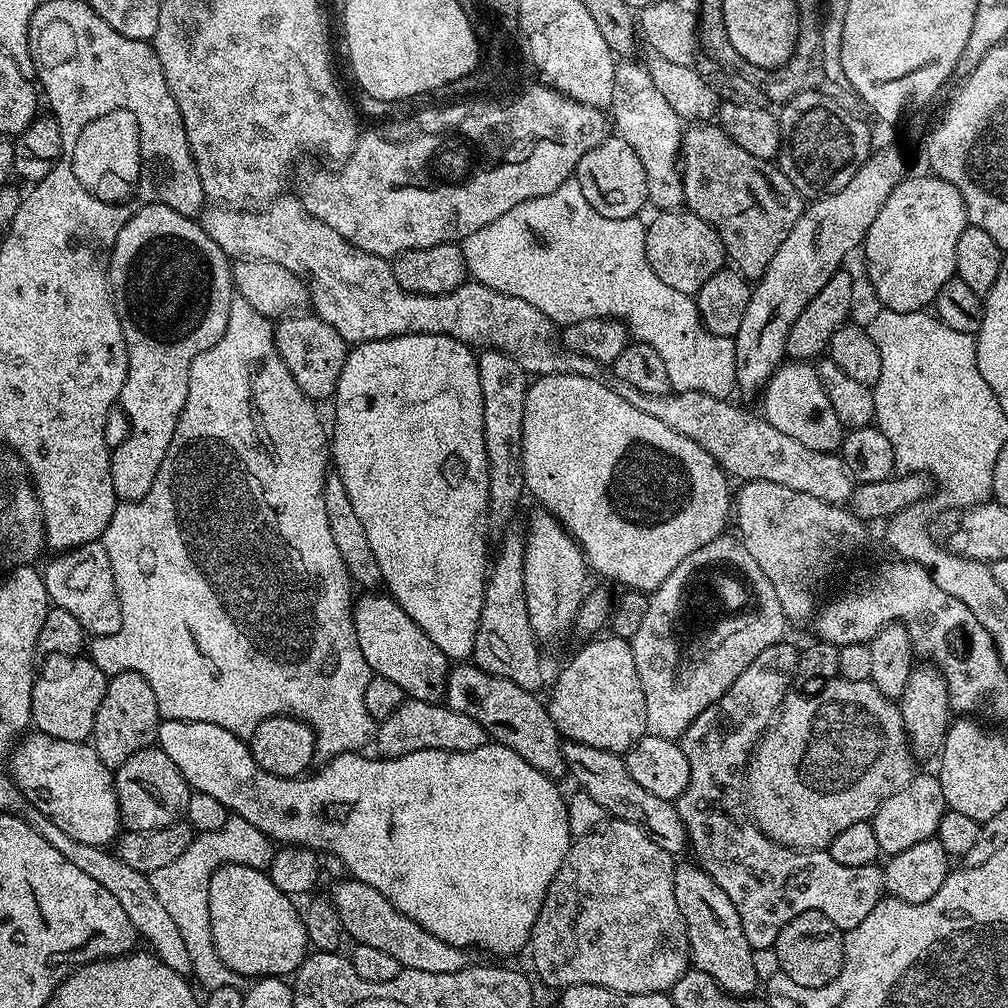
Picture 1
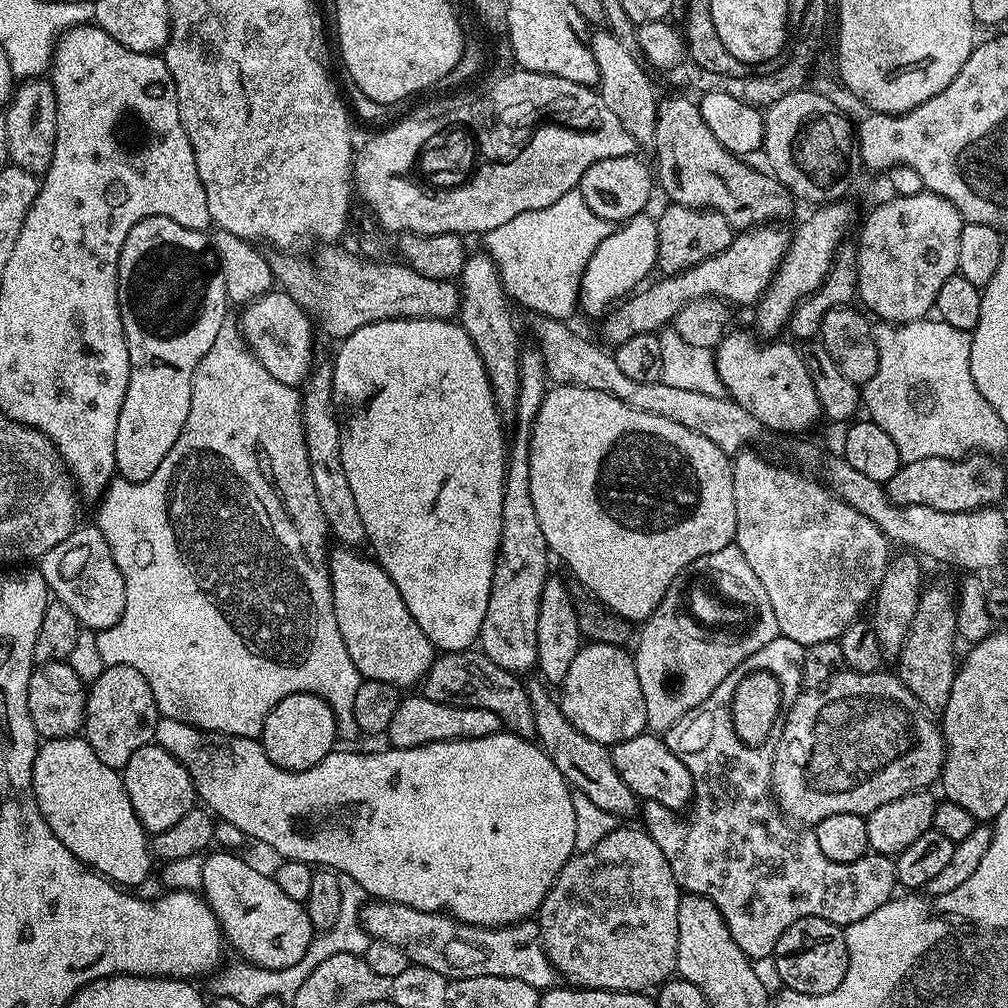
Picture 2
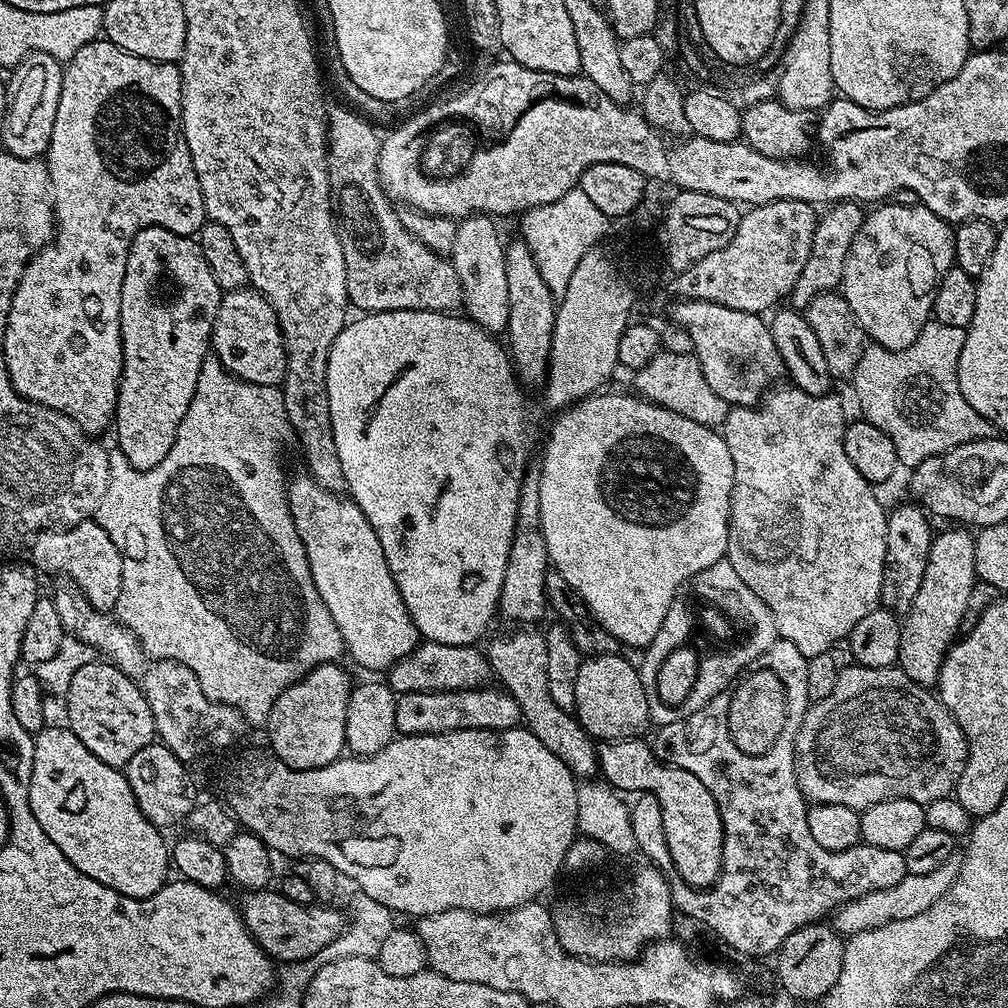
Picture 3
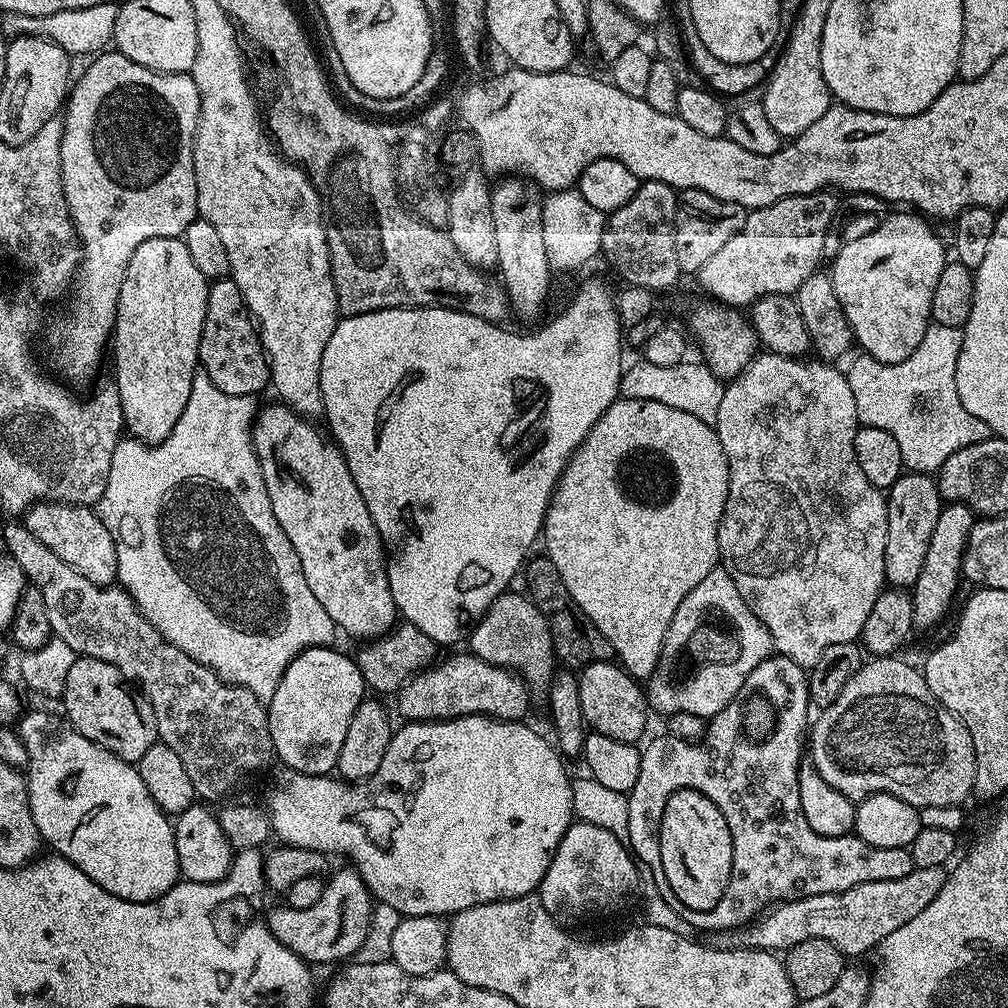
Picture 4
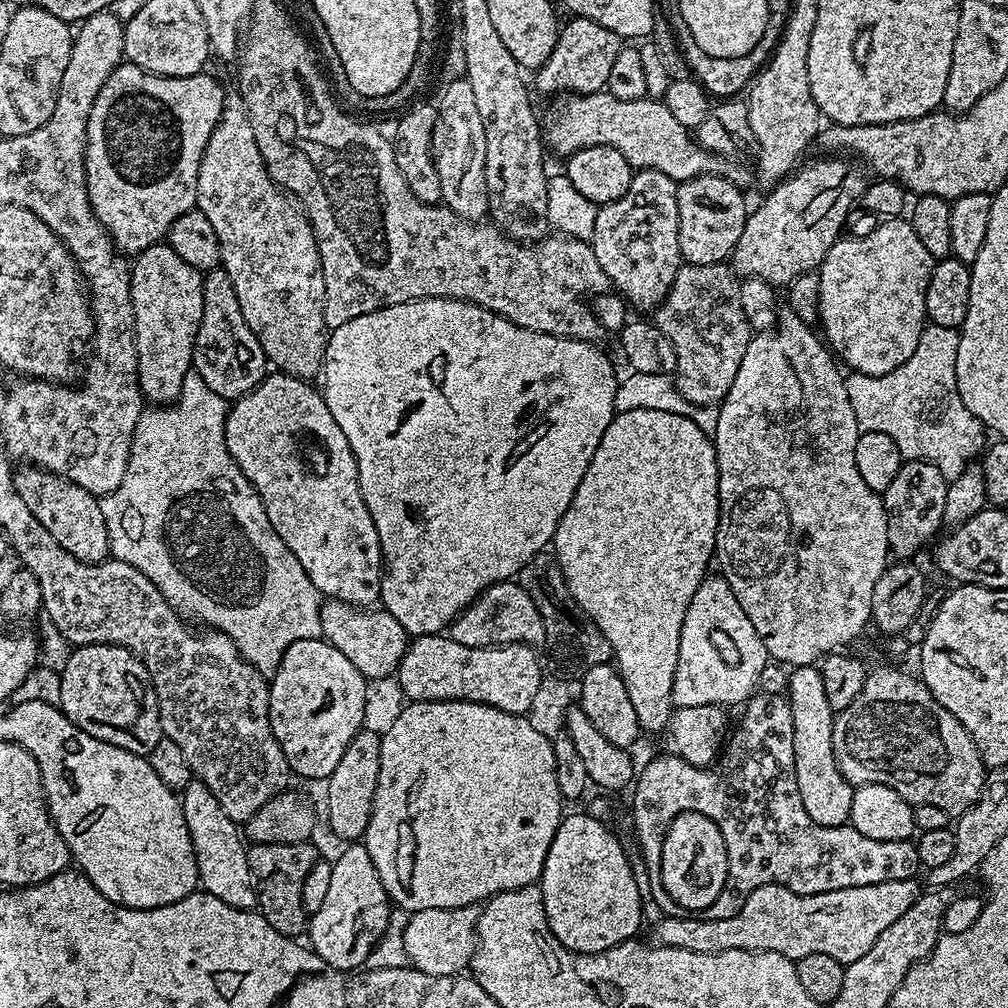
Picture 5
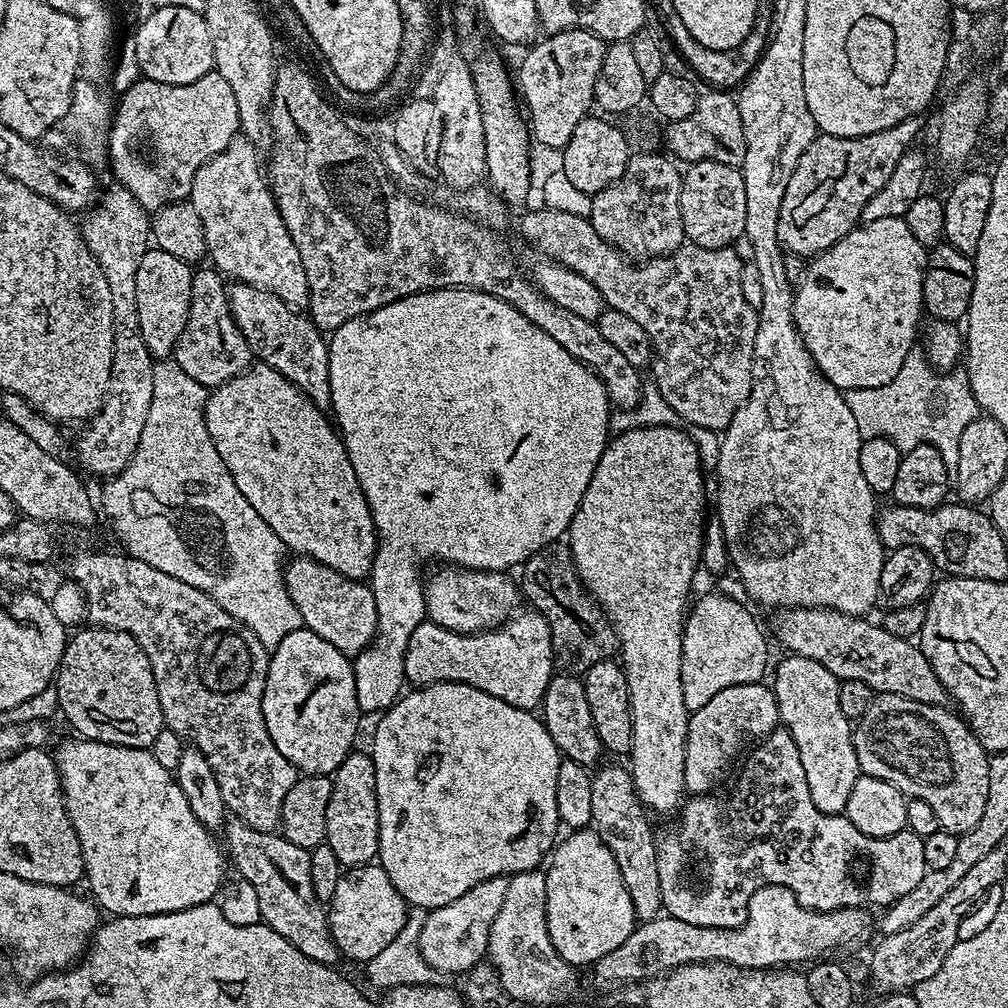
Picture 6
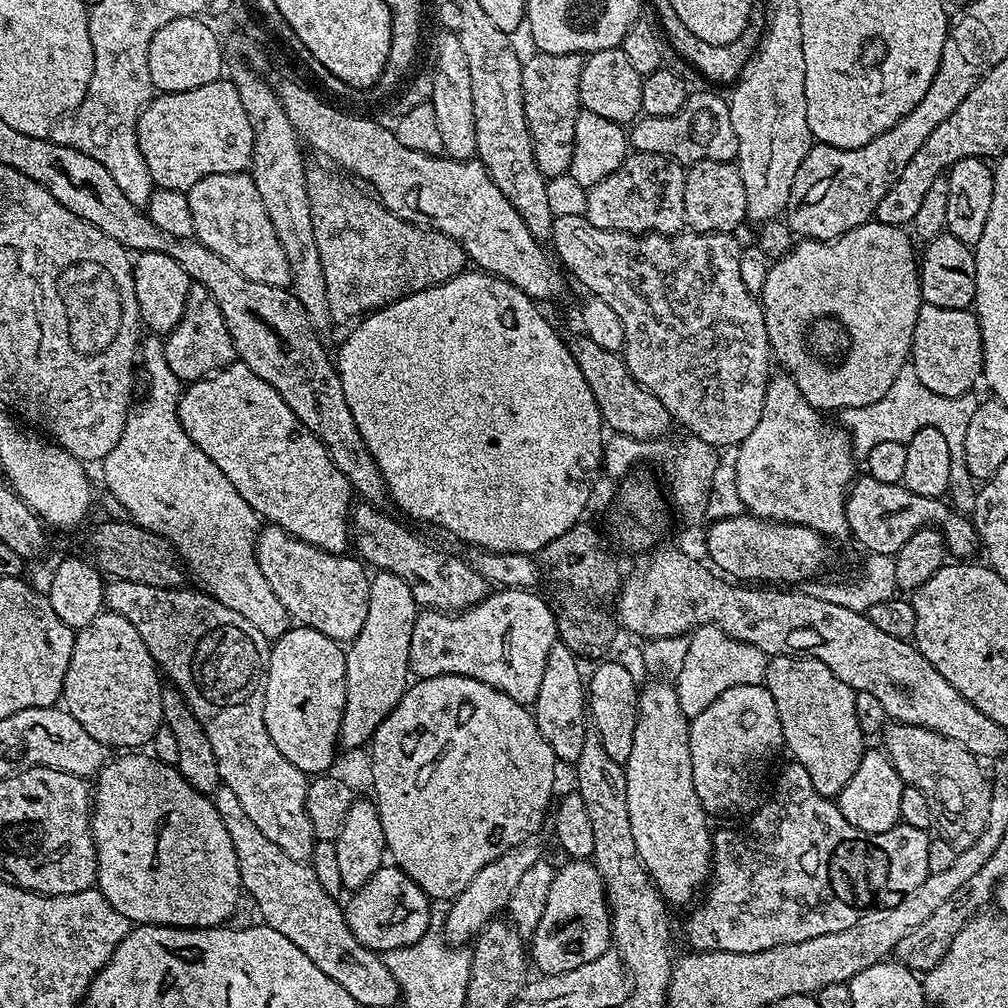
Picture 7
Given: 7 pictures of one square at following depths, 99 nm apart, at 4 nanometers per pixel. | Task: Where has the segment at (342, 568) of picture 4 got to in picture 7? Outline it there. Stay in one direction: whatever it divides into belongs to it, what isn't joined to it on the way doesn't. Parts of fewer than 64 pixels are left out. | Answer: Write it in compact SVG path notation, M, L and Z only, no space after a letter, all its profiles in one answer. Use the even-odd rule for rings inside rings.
M234 362L221 372L206 376L203 380L189 383L181 391L180 402L176 405L176 413L180 416L182 430L188 437L230 478L230 486L246 498L246 502L256 511L257 516L268 524L276 524L279 528L296 536L310 546L318 546L327 552L344 554L350 548L350 509L354 504L354 493L350 482L346 482L346 474L334 466L326 446L282 402L282 394L270 386L254 370L244 364Z

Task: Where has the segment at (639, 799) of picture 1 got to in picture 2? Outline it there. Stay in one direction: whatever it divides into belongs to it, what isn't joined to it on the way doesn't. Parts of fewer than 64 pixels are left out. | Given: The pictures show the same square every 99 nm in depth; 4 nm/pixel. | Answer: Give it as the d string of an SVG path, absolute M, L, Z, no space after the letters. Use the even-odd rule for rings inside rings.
M529 679L526 687L530 706L534 710L535 739L542 751L550 758L550 762L554 762L554 766L558 766L564 779L575 791L586 794L586 798L590 798L590 802L597 804L601 810L606 810L617 818L632 816L635 812L637 815L637 797L633 796L630 786L626 786L626 782L622 782L618 770L614 770L609 745L594 742L594 738L586 738L586 734L577 730L568 721L566 714L562 714L559 699L553 693L551 696L547 692L549 689L539 679L536 680Z

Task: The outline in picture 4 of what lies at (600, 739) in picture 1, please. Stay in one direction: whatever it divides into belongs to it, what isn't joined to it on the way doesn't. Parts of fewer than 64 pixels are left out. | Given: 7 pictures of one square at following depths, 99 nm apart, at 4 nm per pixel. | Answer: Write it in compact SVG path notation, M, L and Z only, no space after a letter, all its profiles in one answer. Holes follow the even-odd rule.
M607 660L586 666L579 673L578 679L585 725L593 732L606 734L606 738L636 744L648 724L650 711L641 681L635 680L625 668L620 667L619 663Z

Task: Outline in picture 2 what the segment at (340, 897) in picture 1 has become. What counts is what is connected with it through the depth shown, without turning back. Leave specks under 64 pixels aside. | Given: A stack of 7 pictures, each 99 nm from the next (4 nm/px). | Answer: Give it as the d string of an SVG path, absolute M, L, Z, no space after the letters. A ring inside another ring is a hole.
M373 899L362 909L364 932L374 940L390 942L406 954L409 965L434 970L434 974L462 978L518 978L526 986L547 990L557 983L558 973L548 961L544 943L540 941L539 923L531 919L519 924L505 924L503 928L480 928L439 912L414 910L405 904L392 904L388 900Z

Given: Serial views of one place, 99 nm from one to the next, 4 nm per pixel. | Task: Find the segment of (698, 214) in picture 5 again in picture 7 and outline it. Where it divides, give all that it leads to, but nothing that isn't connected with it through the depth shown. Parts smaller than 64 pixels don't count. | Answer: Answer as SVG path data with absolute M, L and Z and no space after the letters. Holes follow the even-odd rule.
M703 160L691 165L684 174L684 218L687 227L694 232L735 233L740 223L745 223L746 186L742 186L742 174L735 163L727 160Z

